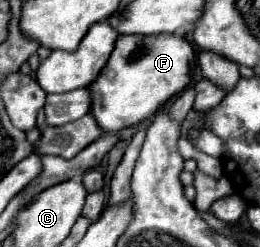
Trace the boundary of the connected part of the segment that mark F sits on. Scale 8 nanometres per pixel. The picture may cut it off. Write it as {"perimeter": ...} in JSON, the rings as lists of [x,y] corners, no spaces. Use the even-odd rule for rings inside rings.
{"perimeter":[[[163,32],[149,36],[123,34],[119,36],[107,66],[93,86],[89,86],[93,96],[91,114],[105,132],[119,132],[123,128],[137,126],[187,88],[193,66],[195,52],[185,36]]]}

